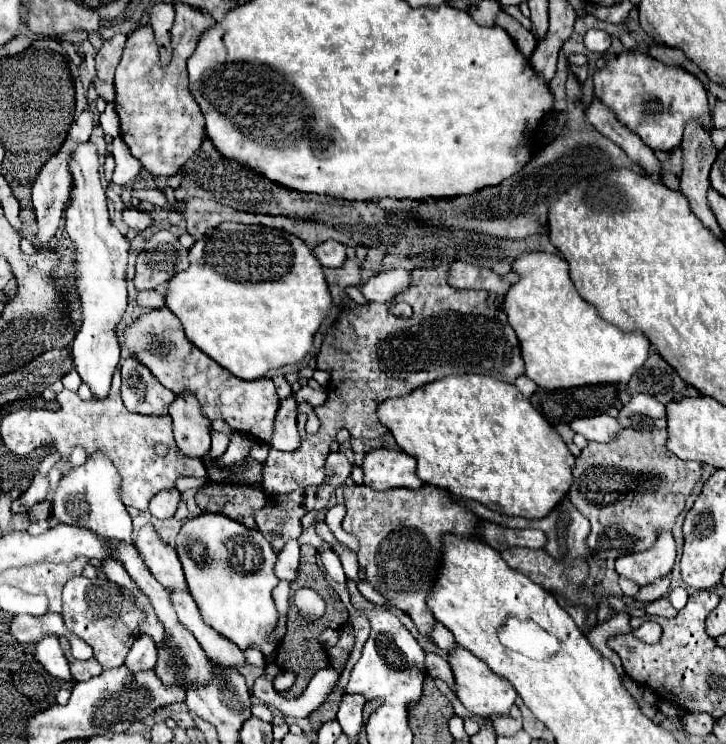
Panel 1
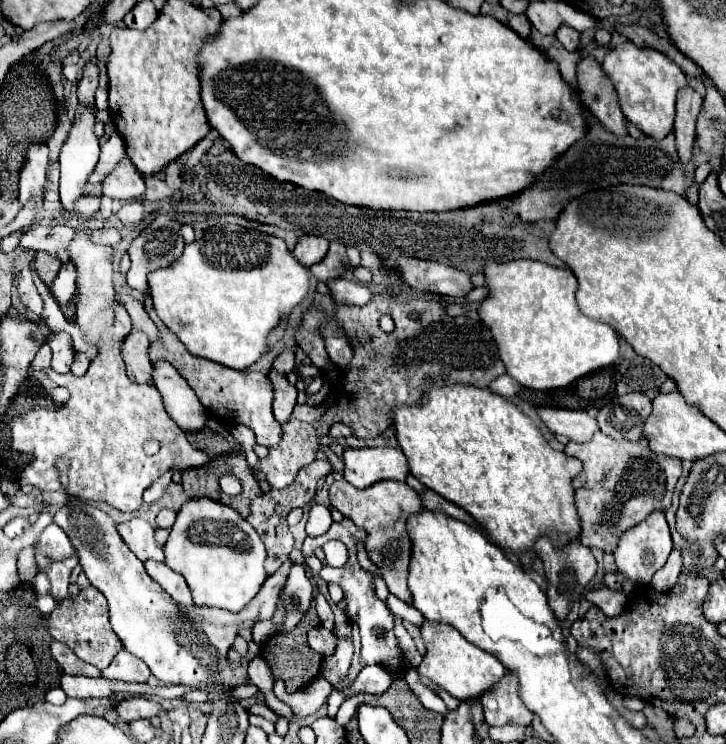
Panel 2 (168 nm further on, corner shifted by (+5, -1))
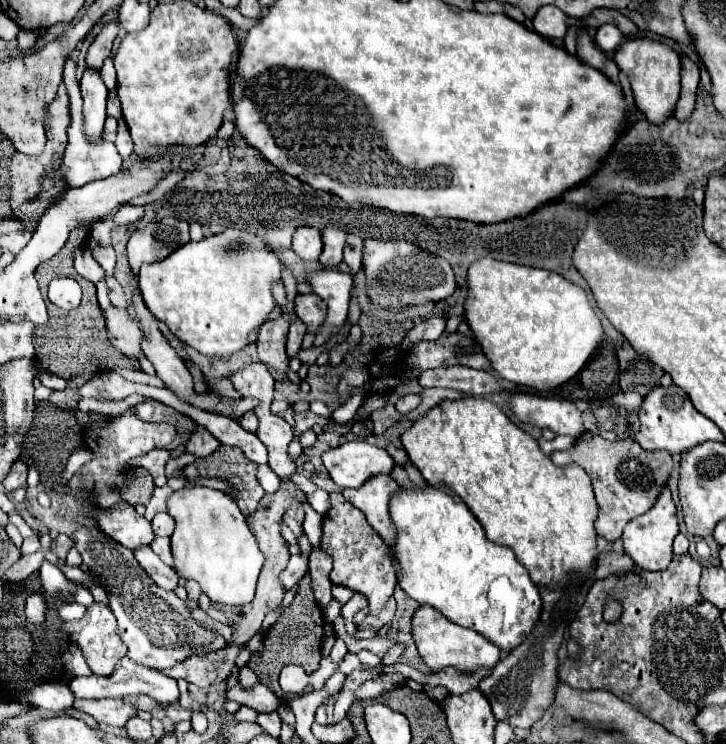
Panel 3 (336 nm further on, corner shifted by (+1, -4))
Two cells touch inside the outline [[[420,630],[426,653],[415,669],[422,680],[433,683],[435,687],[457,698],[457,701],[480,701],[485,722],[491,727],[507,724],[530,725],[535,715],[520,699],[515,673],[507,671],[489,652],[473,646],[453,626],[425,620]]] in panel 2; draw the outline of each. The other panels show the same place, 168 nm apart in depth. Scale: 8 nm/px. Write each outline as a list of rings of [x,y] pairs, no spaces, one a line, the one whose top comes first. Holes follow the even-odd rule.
[[[425,620],[420,628],[426,653],[416,669],[417,674],[426,682],[431,682],[457,701],[479,701],[488,690],[499,685],[506,675],[506,668],[489,652],[473,646],[453,626],[446,623]]]
[[[507,671],[503,681],[495,685],[493,690],[480,697],[484,719],[491,727],[507,724],[529,726],[534,713],[528,710],[519,695],[519,683],[515,673]]]

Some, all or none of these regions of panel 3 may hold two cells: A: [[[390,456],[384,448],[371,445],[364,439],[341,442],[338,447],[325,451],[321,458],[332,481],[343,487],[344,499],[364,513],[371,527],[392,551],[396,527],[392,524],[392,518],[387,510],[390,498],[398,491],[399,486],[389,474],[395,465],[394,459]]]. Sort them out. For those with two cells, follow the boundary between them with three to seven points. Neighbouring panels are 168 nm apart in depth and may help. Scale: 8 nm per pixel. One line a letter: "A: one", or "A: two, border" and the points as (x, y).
A: two, border (388, 474), (379, 473), (368, 478), (355, 488), (348, 487), (343, 489)

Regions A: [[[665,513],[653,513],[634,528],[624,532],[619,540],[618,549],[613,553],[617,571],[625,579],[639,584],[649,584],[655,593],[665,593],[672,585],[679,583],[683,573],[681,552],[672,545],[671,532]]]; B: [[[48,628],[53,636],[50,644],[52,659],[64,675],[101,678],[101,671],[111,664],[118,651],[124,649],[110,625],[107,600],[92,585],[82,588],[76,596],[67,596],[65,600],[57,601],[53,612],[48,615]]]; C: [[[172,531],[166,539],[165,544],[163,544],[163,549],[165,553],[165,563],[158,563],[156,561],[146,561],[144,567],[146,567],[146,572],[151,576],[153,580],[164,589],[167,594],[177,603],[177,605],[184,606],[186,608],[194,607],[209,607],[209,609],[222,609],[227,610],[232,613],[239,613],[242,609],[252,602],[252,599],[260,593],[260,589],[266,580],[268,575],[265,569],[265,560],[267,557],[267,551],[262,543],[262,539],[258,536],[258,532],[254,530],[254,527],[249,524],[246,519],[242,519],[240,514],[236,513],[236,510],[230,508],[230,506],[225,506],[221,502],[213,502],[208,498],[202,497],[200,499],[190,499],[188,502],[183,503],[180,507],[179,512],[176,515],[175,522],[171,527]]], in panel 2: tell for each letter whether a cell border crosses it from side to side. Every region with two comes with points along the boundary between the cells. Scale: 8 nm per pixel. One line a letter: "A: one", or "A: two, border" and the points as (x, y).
A: two, border (673, 548), (668, 554), (665, 563), (651, 576), (649, 583)
B: two, border (53, 641), (61, 641), (82, 660), (92, 663), (101, 670)
C: two, border (164, 563), (183, 578), (190, 591), (194, 605)

